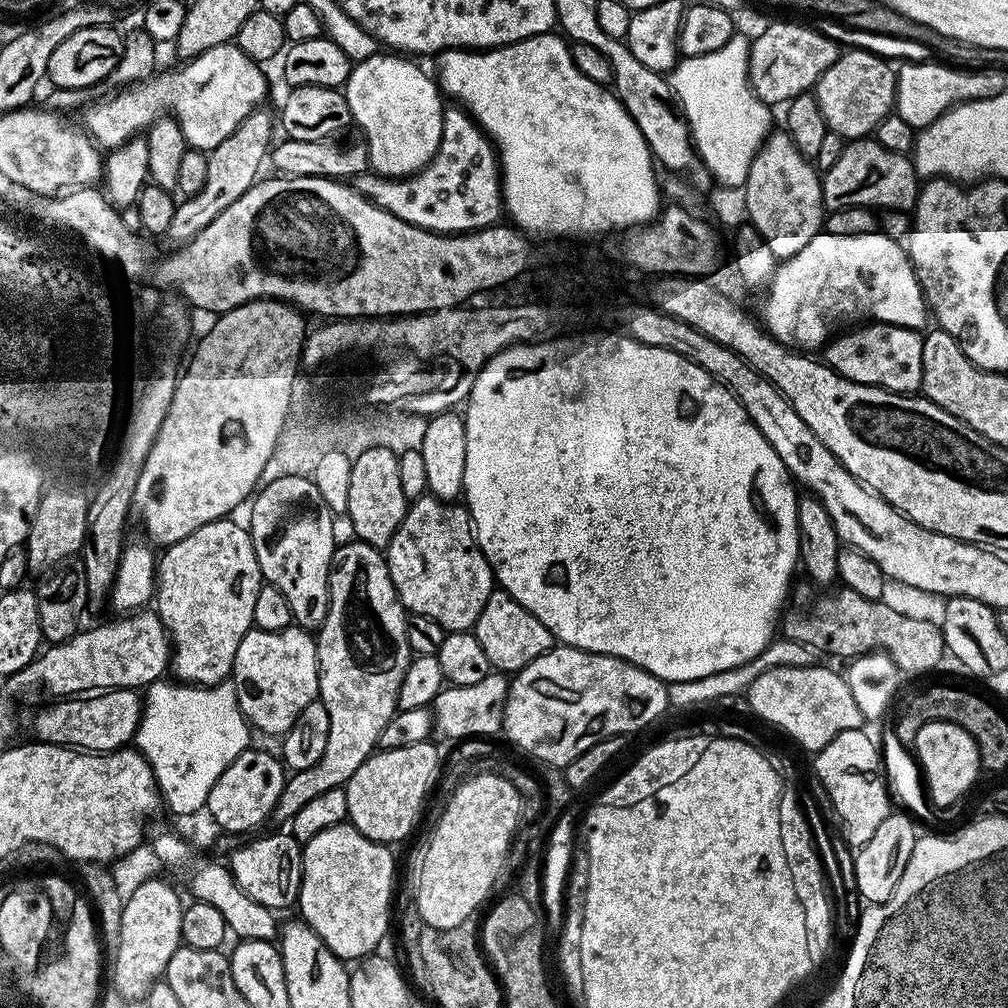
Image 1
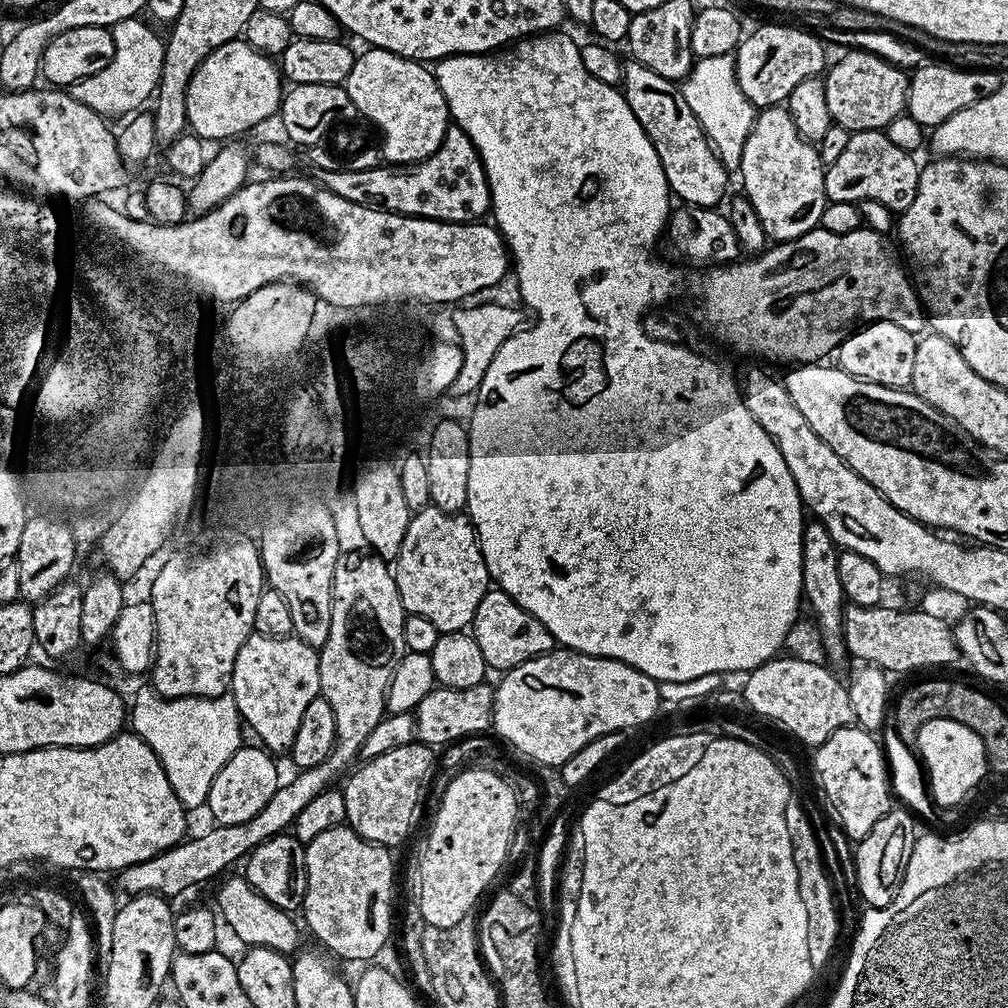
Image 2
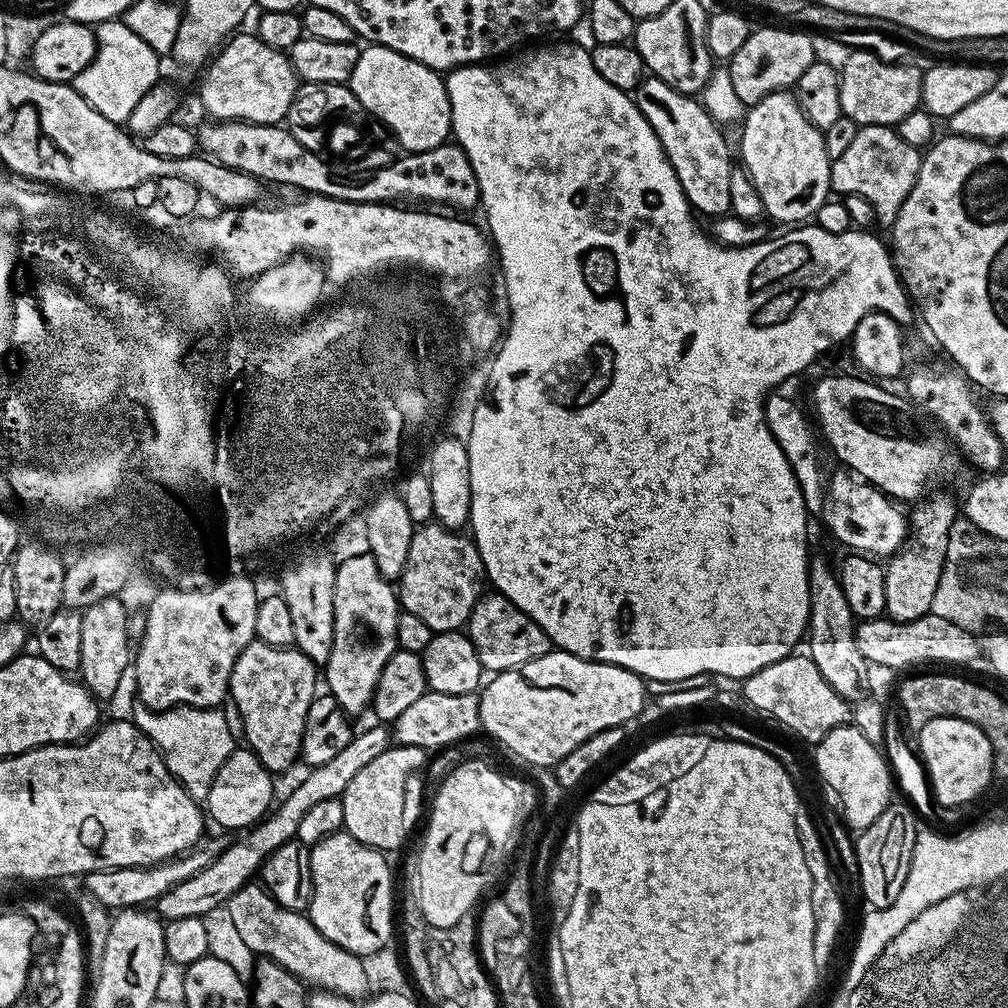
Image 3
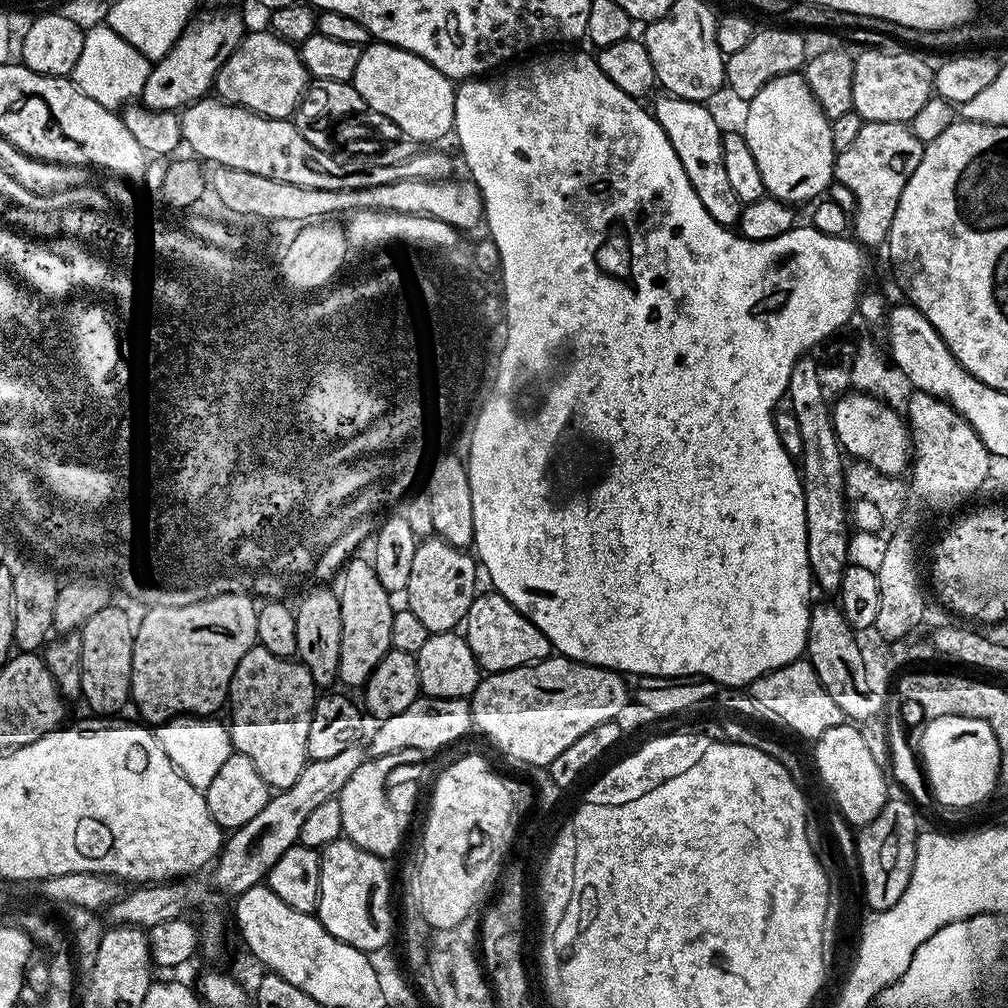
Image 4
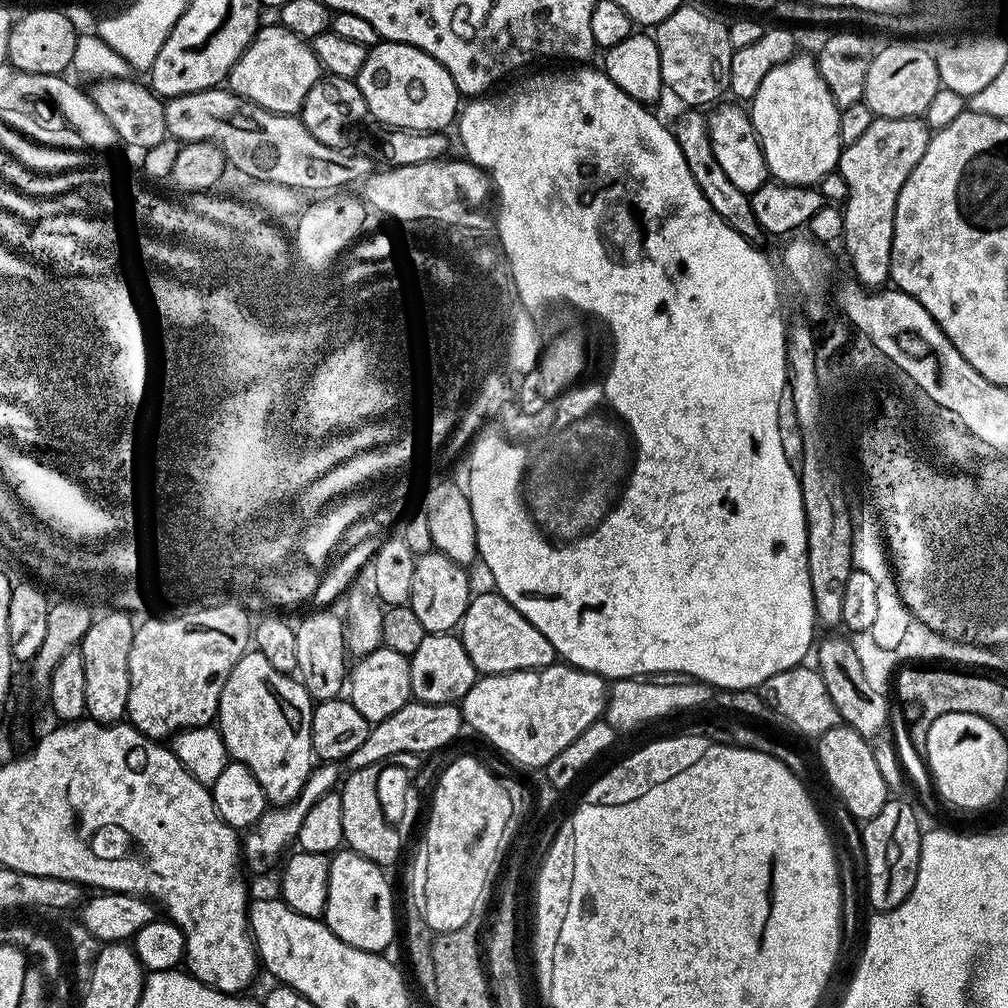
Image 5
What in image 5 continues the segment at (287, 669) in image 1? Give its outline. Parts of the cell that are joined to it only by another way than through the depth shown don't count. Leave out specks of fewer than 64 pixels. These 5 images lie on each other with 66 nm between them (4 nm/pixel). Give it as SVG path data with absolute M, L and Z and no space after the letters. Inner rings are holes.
M255 650L245 652L244 657L234 666L234 670L230 670L230 678L226 678L226 686L222 688L222 698L216 711L216 720L218 721L220 736L224 739L224 745L226 746L229 757L237 764L246 765L254 774L254 778L258 778L258 782L266 794L269 805L279 806L281 804L294 802L294 798L298 798L298 794L302 790L306 778L312 773L314 757L312 754L312 743L310 742L310 722L312 721L313 707L314 701L312 696L305 690L299 679L297 679L295 675L274 670L274 666L270 666L270 658L266 658L261 652Z

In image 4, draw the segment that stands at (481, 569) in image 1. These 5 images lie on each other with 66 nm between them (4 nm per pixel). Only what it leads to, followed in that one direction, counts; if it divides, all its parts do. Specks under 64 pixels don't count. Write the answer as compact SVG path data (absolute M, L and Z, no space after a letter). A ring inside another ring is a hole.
M439 538L421 539L419 543L417 543L416 549L414 550L414 563L412 563L410 566L410 582L408 583L408 590L406 593L406 599L408 599L406 600L406 607L408 607L410 611L422 621L422 626L426 626L426 630L430 634L435 634L438 632L451 632L453 630L459 629L464 617L467 616L468 611L470 610L470 606L476 600L478 595L478 589L476 589L476 568L478 572L478 564L471 555L468 557L468 554L469 553L465 551L465 549L455 548L453 544L448 544L446 541Z

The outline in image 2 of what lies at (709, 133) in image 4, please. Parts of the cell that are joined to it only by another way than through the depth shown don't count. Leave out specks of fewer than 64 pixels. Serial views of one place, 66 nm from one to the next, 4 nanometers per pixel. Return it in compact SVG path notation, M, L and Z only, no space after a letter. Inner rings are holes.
M629 59L624 64L622 91L630 110L634 110L634 118L638 118L642 130L646 130L658 154L658 162L662 162L662 170L666 174L671 195L675 199L677 196L680 202L693 208L716 208L719 200L724 196L724 191L728 188L730 172L716 155L716 150L709 142L708 135L702 130L698 118L694 118L694 110L686 106L683 91L673 81L662 78L662 74L654 74L654 70L642 66L634 59Z

